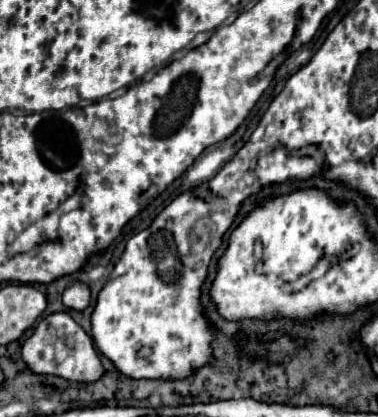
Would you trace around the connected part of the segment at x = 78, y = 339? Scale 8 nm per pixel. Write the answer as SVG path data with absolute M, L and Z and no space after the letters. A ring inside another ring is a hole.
M54 312L44 316L34 328L32 336L24 340L22 358L36 374L56 374L72 382L94 382L104 374L92 338L72 320L68 312Z

